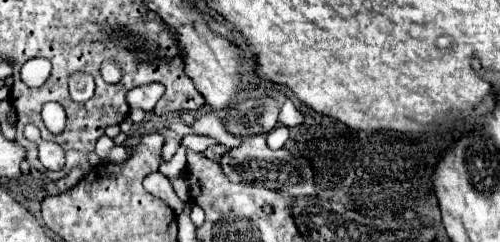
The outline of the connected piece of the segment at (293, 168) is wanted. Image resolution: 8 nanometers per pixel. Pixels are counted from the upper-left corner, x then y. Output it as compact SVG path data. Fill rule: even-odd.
M261 134L243 136L241 146L227 150L225 156L219 160L219 164L221 164L225 176L231 182L263 184L265 188L289 192L291 196L305 196L305 194L315 194L317 192L315 186L313 186L313 174L311 174L311 168L309 168L307 160L295 158L287 150L271 150L265 142L265 136L261 136Z

